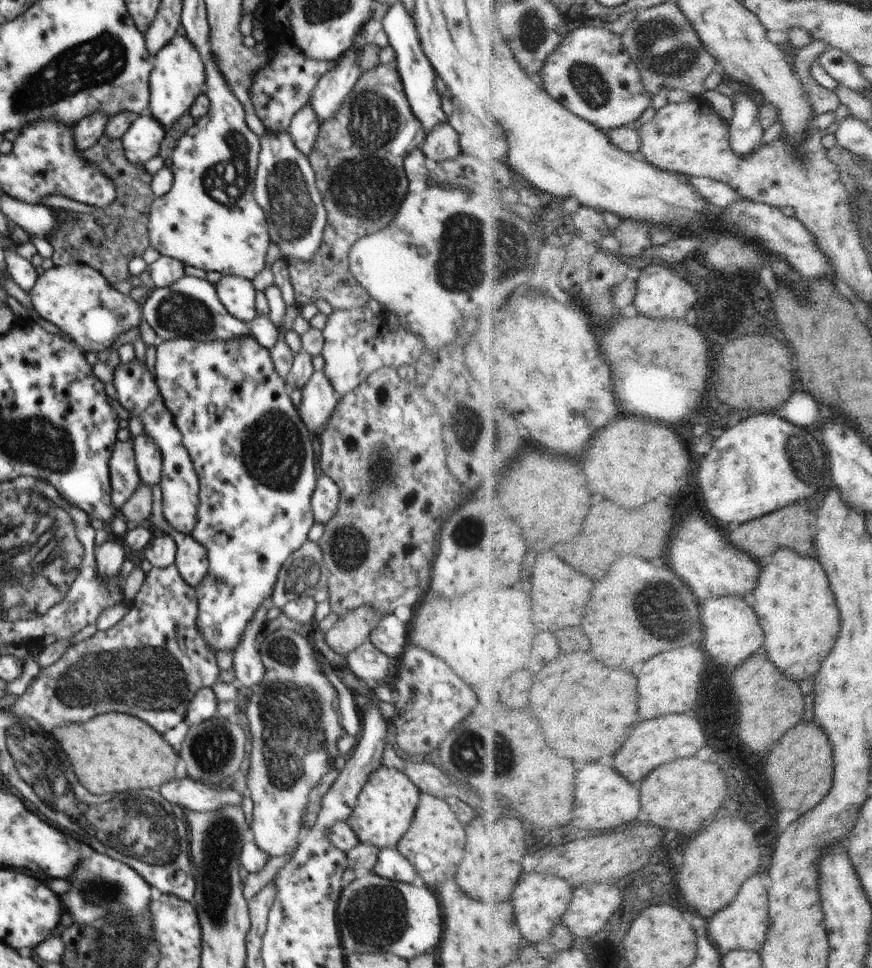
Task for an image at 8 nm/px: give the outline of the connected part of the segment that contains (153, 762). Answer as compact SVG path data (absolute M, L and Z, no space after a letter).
M109 712L92 717L87 723L60 725L51 735L58 741L63 764L73 767L79 781L92 794L158 788L175 778L179 753L141 718Z

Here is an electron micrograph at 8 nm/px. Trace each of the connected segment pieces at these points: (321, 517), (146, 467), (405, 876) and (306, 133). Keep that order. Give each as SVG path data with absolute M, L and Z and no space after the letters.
M323 473L318 478L316 490L312 495L311 507L315 522L324 525L328 524L336 516L338 504L340 504L340 490L338 485Z
M145 433L133 438L133 452L136 458L136 466L141 482L146 486L154 486L161 481L162 452L154 444L154 440Z
M397 848L379 851L373 872L378 876L408 884L412 884L417 876L413 864Z
M306 104L292 117L290 126L287 128L288 134L292 136L298 151L304 156L311 153L312 147L318 138L321 123L318 122L316 112L312 110L310 104Z

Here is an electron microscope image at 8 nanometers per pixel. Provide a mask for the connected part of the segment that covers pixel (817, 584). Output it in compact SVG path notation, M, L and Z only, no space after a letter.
M784 548L764 564L760 586L753 594L753 605L767 633L767 649L776 666L796 682L816 676L824 660L834 650L842 616L828 572L818 560L804 558L792 548Z

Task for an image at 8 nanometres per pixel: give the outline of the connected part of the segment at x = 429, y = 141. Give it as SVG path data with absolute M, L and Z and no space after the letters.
M444 122L432 128L421 144L421 151L434 162L456 160L461 153L457 122Z

